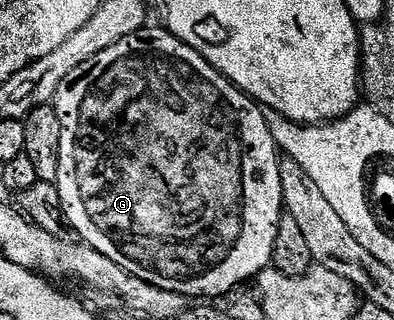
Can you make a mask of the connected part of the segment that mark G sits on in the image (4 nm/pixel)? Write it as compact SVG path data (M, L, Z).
M152 28L140 29L122 39L122 43L114 43L114 47L98 51L94 59L86 59L82 67L74 67L74 71L62 79L54 102L58 123L62 123L58 175L54 184L58 187L58 195L62 195L66 219L83 244L106 255L106 259L114 259L118 267L126 267L130 275L138 275L138 279L146 279L146 283L154 287L178 292L189 299L220 299L239 290L244 285L243 281L256 279L272 265L274 239L278 239L280 218L285 212L282 181L279 179L282 157L264 118L264 109L257 102L218 72L201 53L168 32L167 28Z

